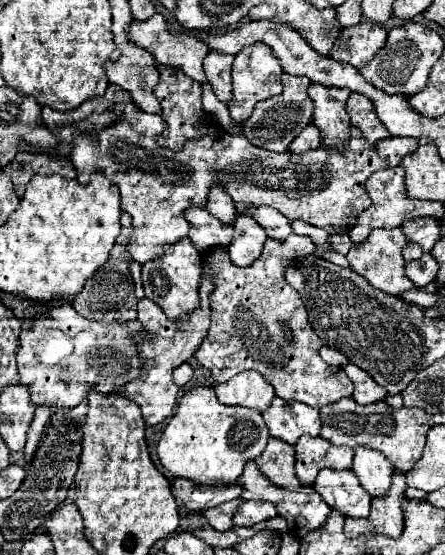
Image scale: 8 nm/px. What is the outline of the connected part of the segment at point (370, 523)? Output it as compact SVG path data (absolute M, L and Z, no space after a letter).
M395 473L393 485L387 497L377 497L371 503L371 515L367 519L345 519L345 535L359 537L359 535L387 535L399 537L403 533L403 509L401 503L405 501L405 475Z

